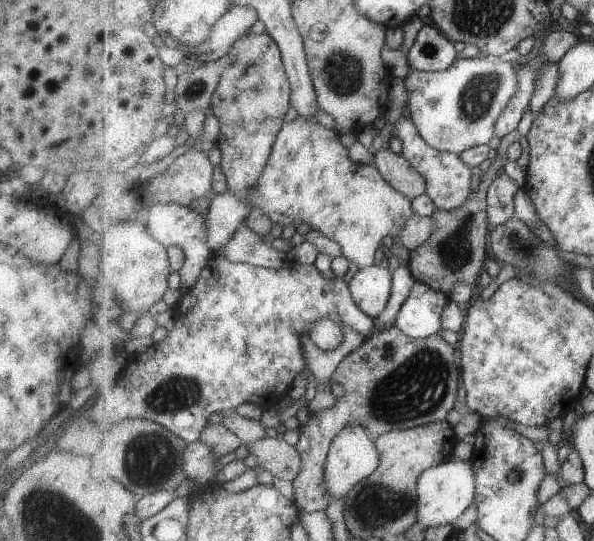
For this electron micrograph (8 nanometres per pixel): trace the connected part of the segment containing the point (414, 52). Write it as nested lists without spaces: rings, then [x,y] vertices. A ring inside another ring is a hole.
[[[426,25],[420,29],[406,56],[412,69],[421,71],[445,71],[457,59],[455,45],[443,37],[435,25]]]

